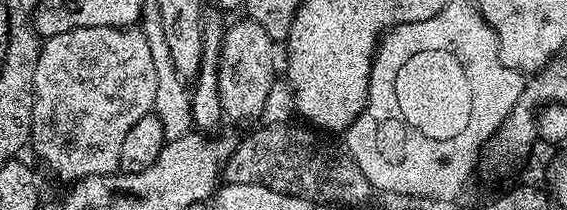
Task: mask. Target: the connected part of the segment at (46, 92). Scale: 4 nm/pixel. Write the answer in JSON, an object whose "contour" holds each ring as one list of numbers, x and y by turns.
{"contour":[[78,27,74,31,62,31,62,35,49,37,41,44,38,67,34,70,30,149,48,164,54,176,67,183,115,173,120,167,118,155,122,152,122,143,130,127,154,110,154,91,157,88,154,58,150,55,146,35,139,28]]}

